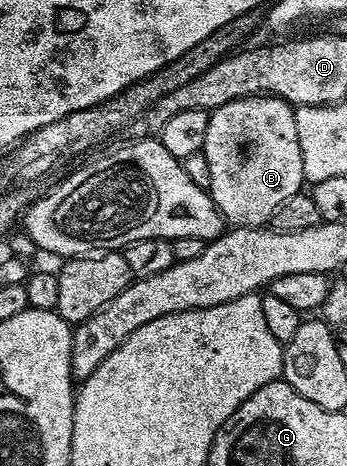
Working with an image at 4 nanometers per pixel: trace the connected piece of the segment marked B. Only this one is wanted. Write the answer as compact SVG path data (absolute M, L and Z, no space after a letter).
M250 94L212 109L203 149L210 174L208 192L234 227L266 225L282 202L305 184L295 108L272 94Z

